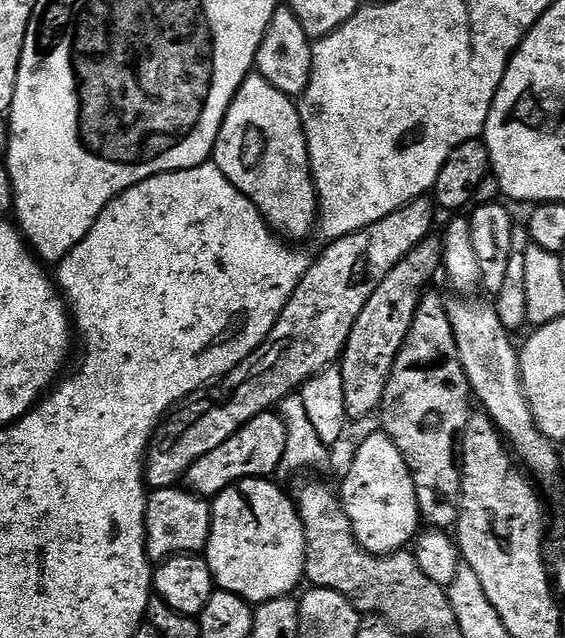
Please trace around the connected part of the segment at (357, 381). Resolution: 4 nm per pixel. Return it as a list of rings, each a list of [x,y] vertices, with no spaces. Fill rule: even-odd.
[[[431,236],[424,239],[412,252],[408,252],[384,280],[380,288],[364,304],[364,312],[356,316],[356,324],[342,350],[340,369],[344,380],[344,408],[347,419],[366,418],[382,405],[384,388],[390,379],[390,373],[398,353],[402,351],[404,340],[412,328],[412,320],[418,311],[426,286],[442,270],[442,240]]]

